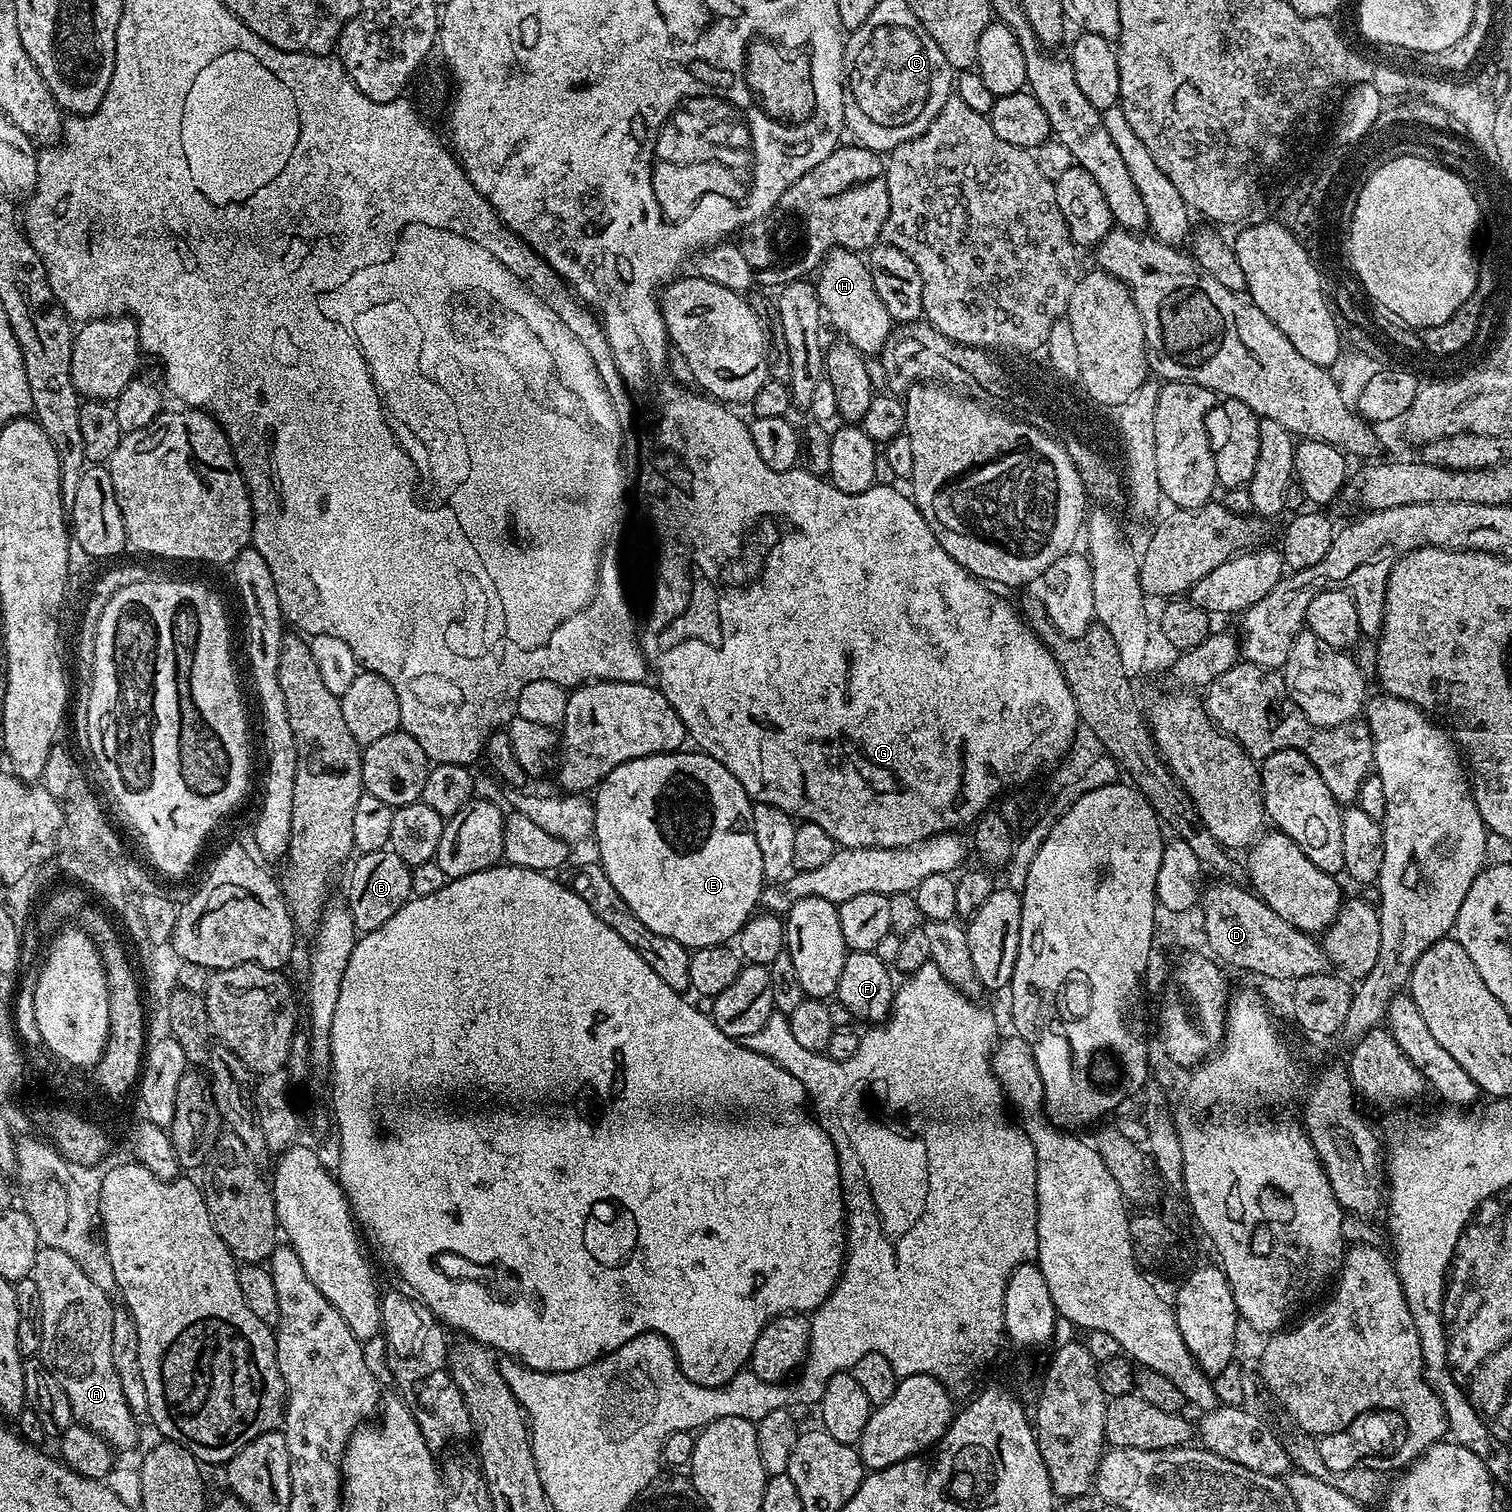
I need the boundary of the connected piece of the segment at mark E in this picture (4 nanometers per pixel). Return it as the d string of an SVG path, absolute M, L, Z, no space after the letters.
M666 750L653 756L633 756L630 762L622 762L622 766L614 766L610 774L601 780L594 792L596 811L594 842L598 862L606 870L606 878L614 885L614 890L622 894L622 902L630 906L630 910L654 934L662 934L666 938L674 938L674 942L682 942L689 950L705 948L706 946L727 945L735 941L736 935L742 930L744 923L757 911L760 895L764 893L766 881L762 870L762 854L758 850L758 841L754 838L754 822L752 821L752 805L754 803L742 790L742 782L722 766L712 756L699 750Z

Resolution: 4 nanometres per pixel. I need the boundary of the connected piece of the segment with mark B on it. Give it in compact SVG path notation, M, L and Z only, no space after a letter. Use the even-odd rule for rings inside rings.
M390 850L365 852L355 857L356 865L348 876L348 901L346 907L354 918L357 933L363 934L378 930L382 922L390 922L406 901L413 899L410 878L412 869L398 854ZM357 859L357 860L356 860Z

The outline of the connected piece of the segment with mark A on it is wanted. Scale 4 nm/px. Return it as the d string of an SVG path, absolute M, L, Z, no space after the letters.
M41 1247L40 1253L34 1258L32 1267L32 1281L38 1286L38 1295L42 1298L42 1342L40 1343L39 1359L44 1359L43 1367L60 1383L60 1389L70 1398L70 1410L75 1423L81 1424L83 1428L88 1428L92 1432L99 1432L104 1440L112 1445L113 1449L132 1448L136 1443L139 1434L138 1422L134 1414L130 1414L130 1406L126 1406L126 1398L122 1395L122 1382L118 1382L118 1370L114 1370L114 1358L110 1358L110 1326L112 1325L112 1310L114 1307L110 1296L98 1288L90 1278L83 1273L82 1267L70 1258L69 1254L64 1254L60 1250Z

